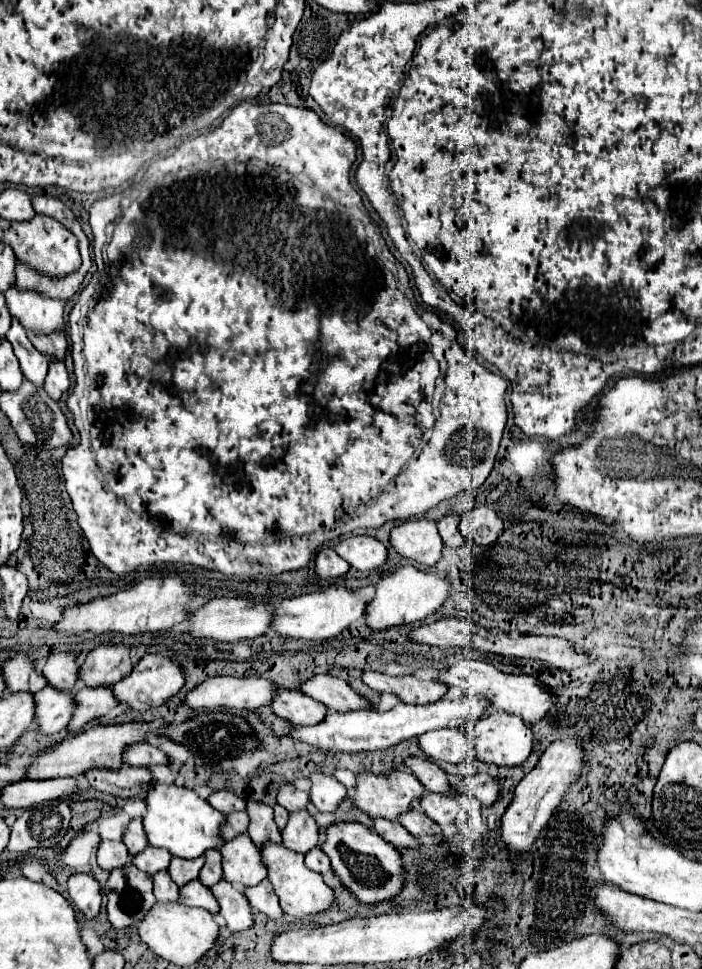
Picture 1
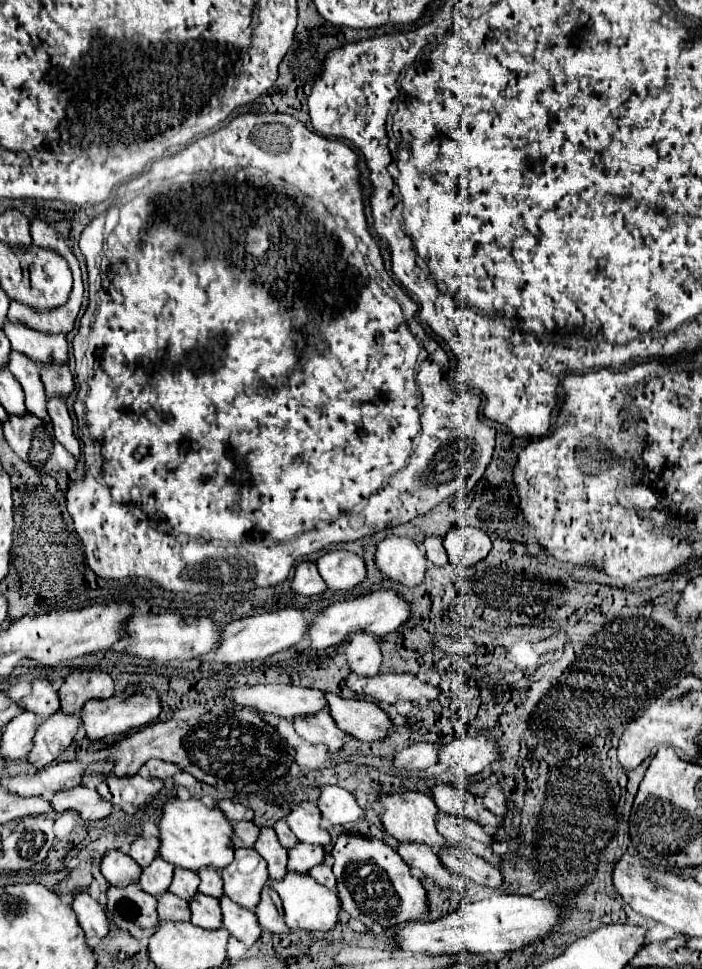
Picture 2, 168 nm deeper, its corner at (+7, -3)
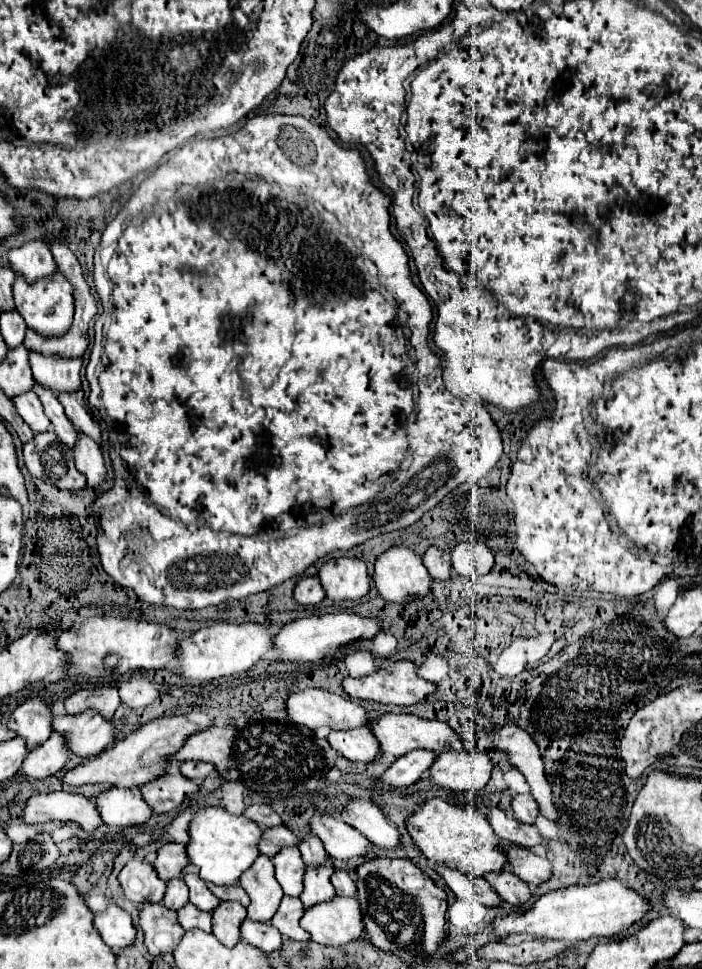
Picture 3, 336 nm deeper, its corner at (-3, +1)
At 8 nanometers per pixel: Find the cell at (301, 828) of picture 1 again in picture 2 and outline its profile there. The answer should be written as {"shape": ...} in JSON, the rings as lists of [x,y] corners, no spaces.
{"shape":[[[300,842],[296,850],[288,852],[288,870],[298,874],[308,874],[310,868],[322,864],[322,860],[324,860],[324,850],[320,850],[318,846]]]}

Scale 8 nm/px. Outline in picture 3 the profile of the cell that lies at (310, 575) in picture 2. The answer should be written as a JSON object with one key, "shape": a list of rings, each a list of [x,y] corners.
{"shape":[[[306,576],[302,578],[298,584],[296,584],[296,590],[294,590],[294,600],[298,604],[304,604],[304,606],[312,606],[312,604],[318,604],[326,598],[324,590],[322,590],[322,584],[318,582],[318,576]]]}

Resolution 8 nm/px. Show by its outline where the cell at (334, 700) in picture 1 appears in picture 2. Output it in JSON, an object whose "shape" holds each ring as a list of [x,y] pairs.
{"shape":[[[326,692],[324,696],[328,696],[330,702],[330,716],[346,734],[362,742],[374,742],[388,738],[394,732],[388,714],[378,704],[356,698],[344,700],[330,692]]]}

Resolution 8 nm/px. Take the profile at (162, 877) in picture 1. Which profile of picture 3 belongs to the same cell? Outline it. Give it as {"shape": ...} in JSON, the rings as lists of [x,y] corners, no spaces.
{"shape":[[[186,904],[182,906],[182,910],[178,910],[178,922],[184,930],[192,930],[192,928],[200,928],[204,932],[210,932],[210,914],[206,914],[204,910],[198,910],[194,904]]]}

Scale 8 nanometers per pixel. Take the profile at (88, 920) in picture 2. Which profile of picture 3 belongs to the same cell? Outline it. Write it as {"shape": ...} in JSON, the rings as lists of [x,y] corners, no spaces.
{"shape":[[[110,904],[104,912],[94,916],[94,928],[102,936],[102,940],[114,950],[122,950],[130,946],[136,938],[136,928],[132,926],[132,918],[120,906]]]}

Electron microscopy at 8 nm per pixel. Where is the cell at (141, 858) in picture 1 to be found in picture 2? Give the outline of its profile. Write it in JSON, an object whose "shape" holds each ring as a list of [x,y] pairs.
{"shape":[[[156,858],[156,862],[152,862],[152,866],[142,870],[140,888],[152,896],[160,896],[160,894],[168,892],[172,874],[174,874],[174,866],[164,862],[162,858]]]}

